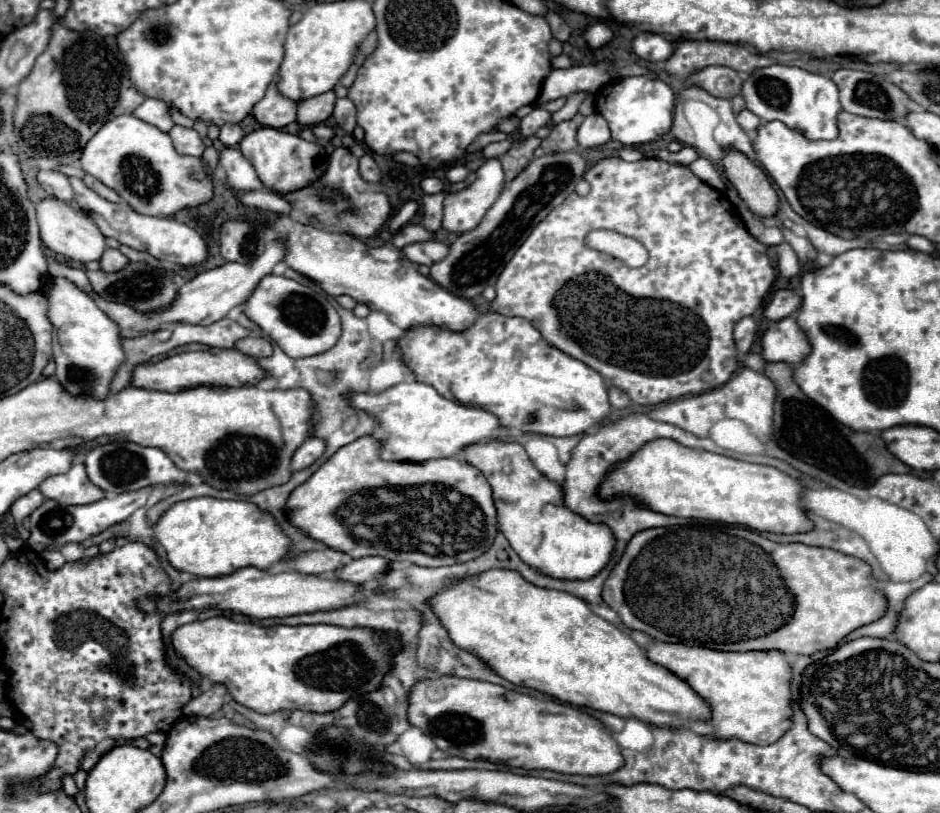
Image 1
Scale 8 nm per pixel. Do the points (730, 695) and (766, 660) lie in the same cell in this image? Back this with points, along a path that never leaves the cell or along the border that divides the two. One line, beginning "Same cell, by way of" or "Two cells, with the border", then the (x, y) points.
Same cell, by way of (759, 685)

